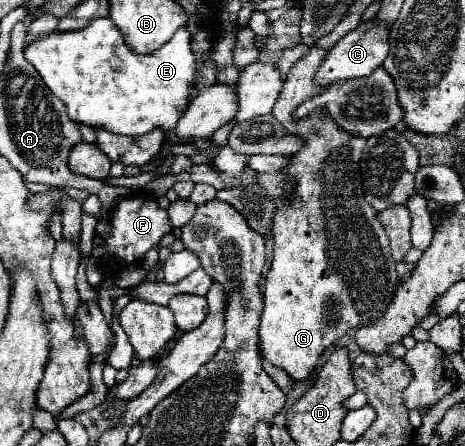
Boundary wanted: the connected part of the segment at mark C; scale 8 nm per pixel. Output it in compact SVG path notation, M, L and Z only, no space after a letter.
M375 21L369 23L361 23L355 31L347 33L323 59L319 71L315 73L315 85L331 85L337 81L345 81L345 79L357 79L357 77L367 77L371 75L377 67L383 65L383 59L387 57L387 41L389 31L385 25L377 25Z

